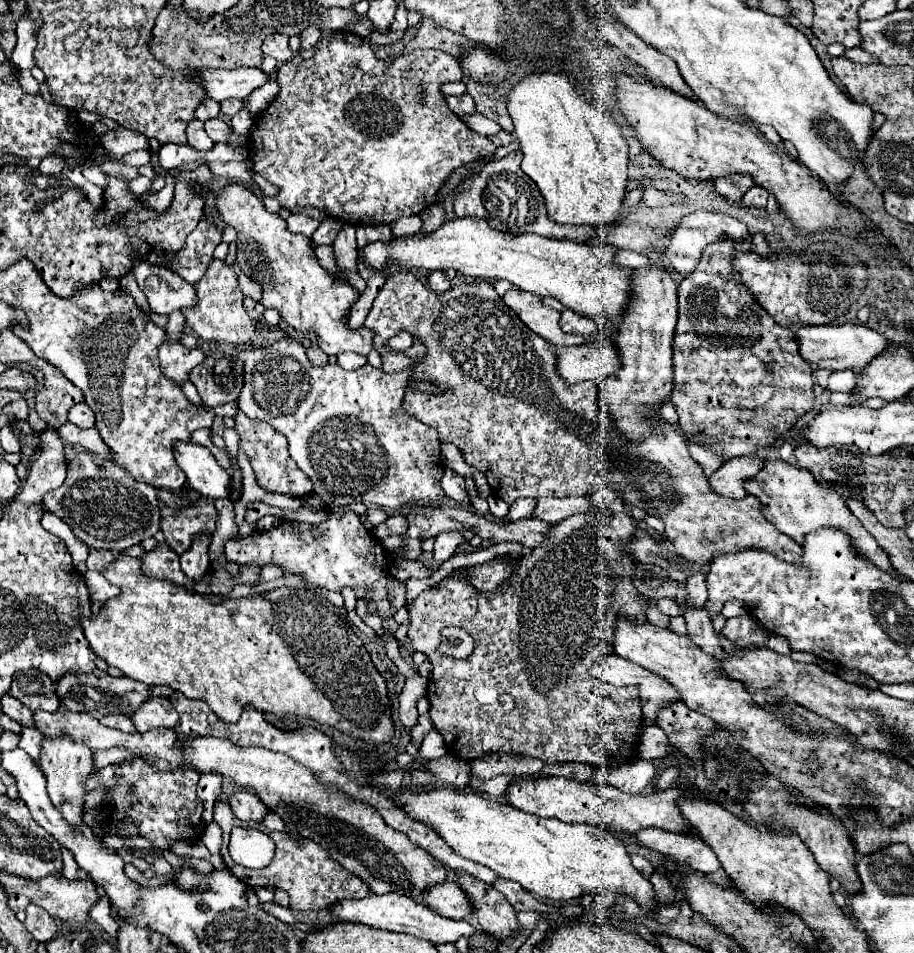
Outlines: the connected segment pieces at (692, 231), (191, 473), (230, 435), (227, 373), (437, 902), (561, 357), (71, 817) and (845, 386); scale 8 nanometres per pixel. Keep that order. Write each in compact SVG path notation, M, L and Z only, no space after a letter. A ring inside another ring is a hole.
M703 210L693 212L689 216L685 216L675 230L671 230L669 246L667 246L665 254L663 254L663 260L669 262L673 266L673 270L677 270L679 274L689 276L697 268L705 246L709 246L713 242L727 240L727 238L735 240L735 242L743 242L743 240L749 238L749 230L747 230L745 224L741 224L739 220L735 220L735 218L727 216L727 214L715 214L715 212L703 212Z
M193 442L175 444L175 460L187 476L187 486L205 498L219 500L229 498L231 482L229 474L217 464L213 454Z
M225 428L223 440L225 440L225 452L227 452L229 460L231 460L233 466L235 466L235 464L237 464L237 444L239 444L235 430L233 430L233 428Z
M211 354L193 368L191 382L209 408L235 402L243 388L243 364L229 354Z
M453 880L437 884L437 888L429 888L429 892L425 894L425 904L453 920L461 920L473 914L473 904L469 896Z
M589 340L583 346L555 346L553 354L557 374L567 384L585 380L597 382L605 374L619 368L617 352L613 352L613 340L605 340L597 344L597 348Z
M65 732L57 734L55 738L43 736L43 742L41 742L41 754L39 754L39 760L35 764L47 780L47 792L49 792L51 802L65 816L65 820L69 820L69 824L83 822L83 798L85 798L83 780L93 770L91 768L91 754L93 752L87 748L87 744L75 742Z
M841 370L841 372L831 372L827 390L829 392L849 392L855 384L855 372L853 370Z

